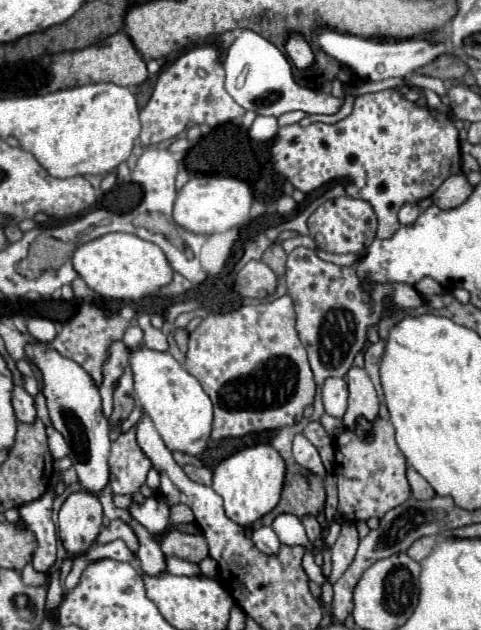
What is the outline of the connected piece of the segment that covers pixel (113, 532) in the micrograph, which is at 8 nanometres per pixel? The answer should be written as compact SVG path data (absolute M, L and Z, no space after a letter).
M122 520L110 522L110 524L100 532L100 536L98 536L96 542L106 544L106 542L112 542L114 538L122 538L122 540L126 542L126 546L128 546L132 552L138 550L138 538L134 536L132 528L130 528L126 522L122 522Z

